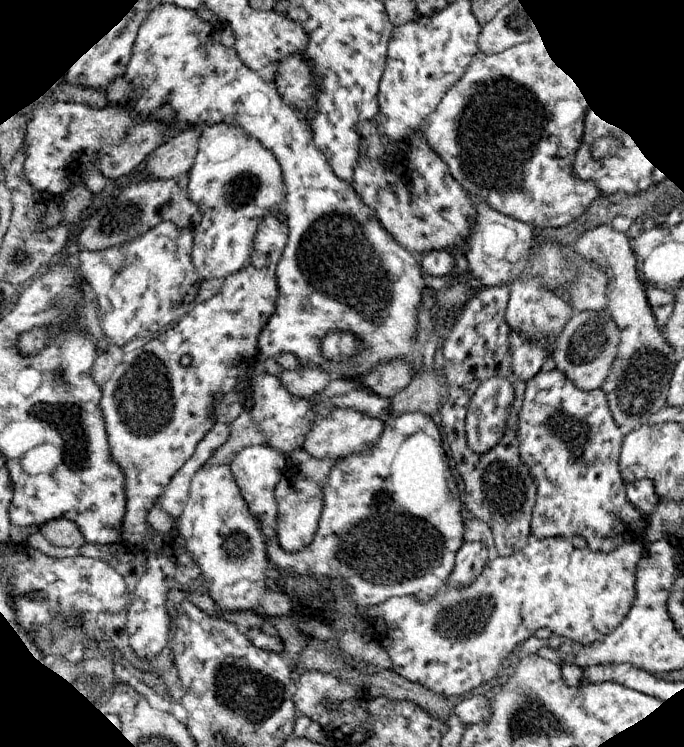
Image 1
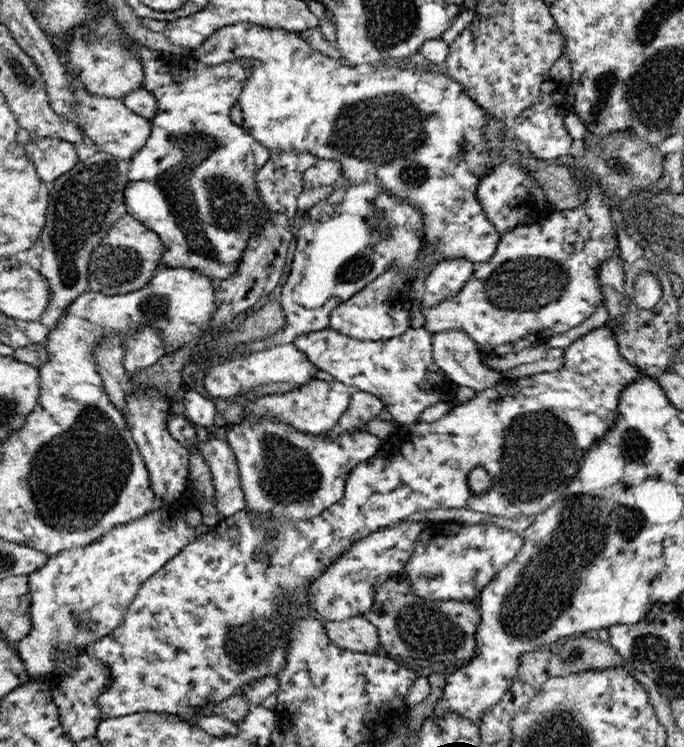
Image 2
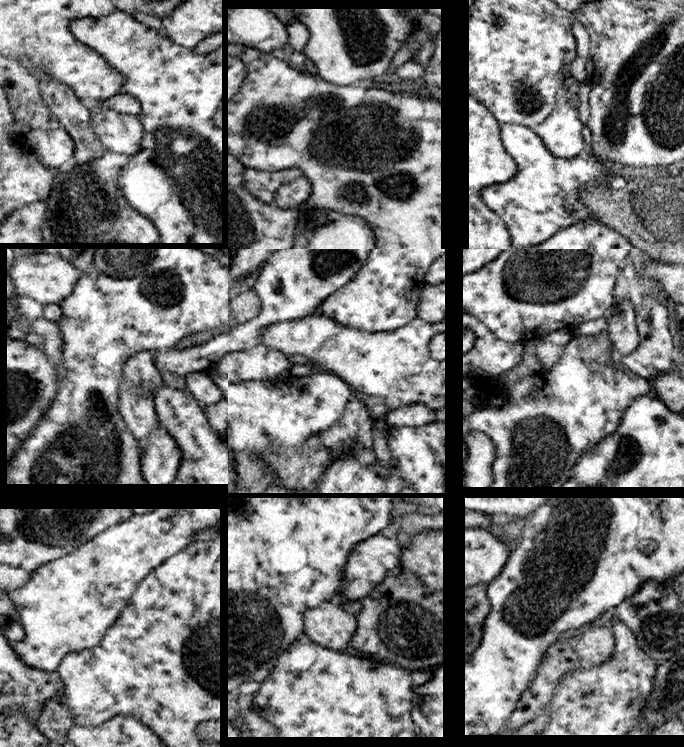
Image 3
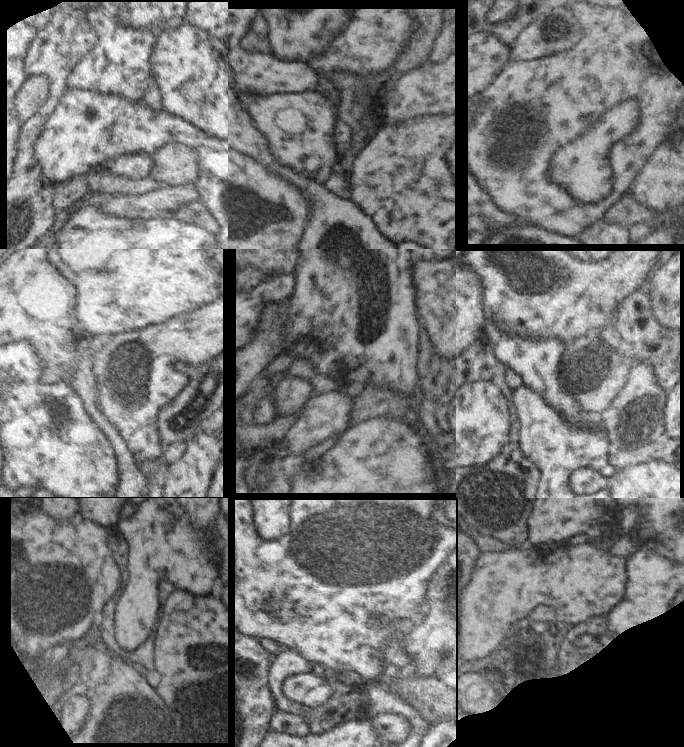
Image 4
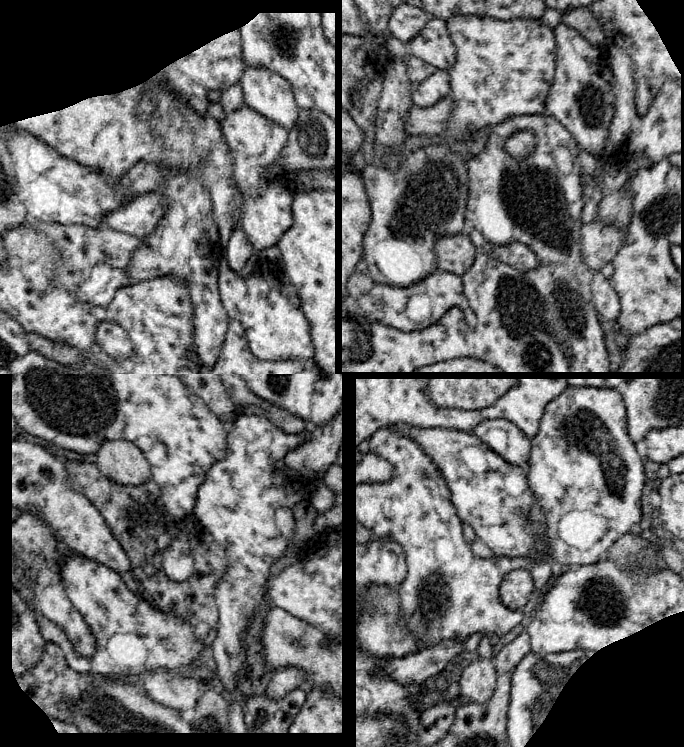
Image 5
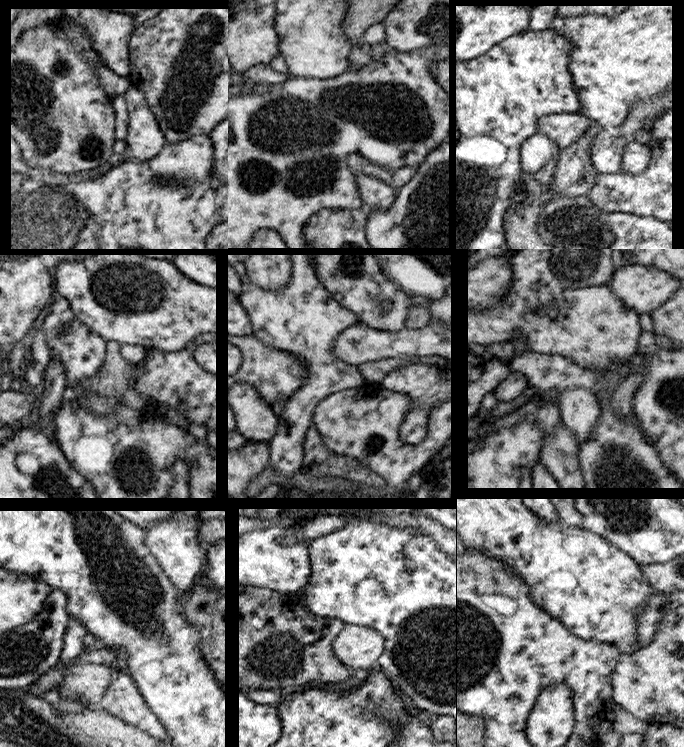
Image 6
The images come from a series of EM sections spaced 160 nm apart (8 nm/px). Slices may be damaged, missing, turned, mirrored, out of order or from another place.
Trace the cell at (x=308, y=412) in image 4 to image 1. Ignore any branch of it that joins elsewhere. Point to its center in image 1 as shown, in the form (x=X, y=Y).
(x=344, y=432)

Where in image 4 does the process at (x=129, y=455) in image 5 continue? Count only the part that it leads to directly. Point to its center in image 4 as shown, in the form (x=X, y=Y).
(x=173, y=163)

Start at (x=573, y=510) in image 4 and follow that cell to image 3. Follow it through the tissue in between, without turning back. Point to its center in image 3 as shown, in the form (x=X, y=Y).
(x=198, y=183)

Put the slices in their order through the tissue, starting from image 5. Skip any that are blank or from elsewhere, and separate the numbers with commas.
5, 6, 3, 2, 1, 4

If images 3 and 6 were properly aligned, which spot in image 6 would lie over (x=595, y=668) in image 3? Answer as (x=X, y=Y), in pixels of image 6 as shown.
(x=92, y=694)

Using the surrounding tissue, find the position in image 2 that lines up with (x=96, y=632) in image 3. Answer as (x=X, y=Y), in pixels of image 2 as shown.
(x=112, y=625)

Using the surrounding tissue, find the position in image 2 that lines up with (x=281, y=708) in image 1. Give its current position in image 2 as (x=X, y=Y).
(x=584, y=145)

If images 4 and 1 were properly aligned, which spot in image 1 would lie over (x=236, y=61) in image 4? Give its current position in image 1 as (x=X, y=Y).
(x=244, y=24)

